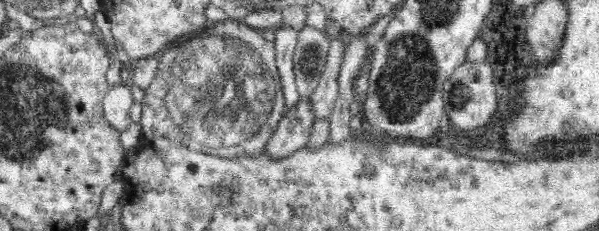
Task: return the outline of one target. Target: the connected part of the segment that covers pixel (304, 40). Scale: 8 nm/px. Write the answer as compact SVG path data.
M305 26L298 32L294 53L294 74L297 91L301 98L307 98L316 90L326 66L329 36L312 26Z

